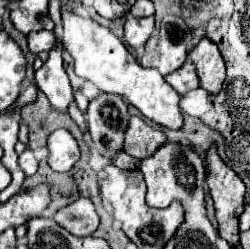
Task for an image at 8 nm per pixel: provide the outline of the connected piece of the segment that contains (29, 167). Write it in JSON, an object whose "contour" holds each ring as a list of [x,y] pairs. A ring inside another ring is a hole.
{"contour":[[[26,149],[26,151],[20,155],[18,163],[20,163],[20,167],[24,169],[24,173],[26,173],[26,175],[34,175],[34,173],[36,173],[38,161],[36,161],[36,157],[34,157],[34,153],[32,153],[30,149]]]}

